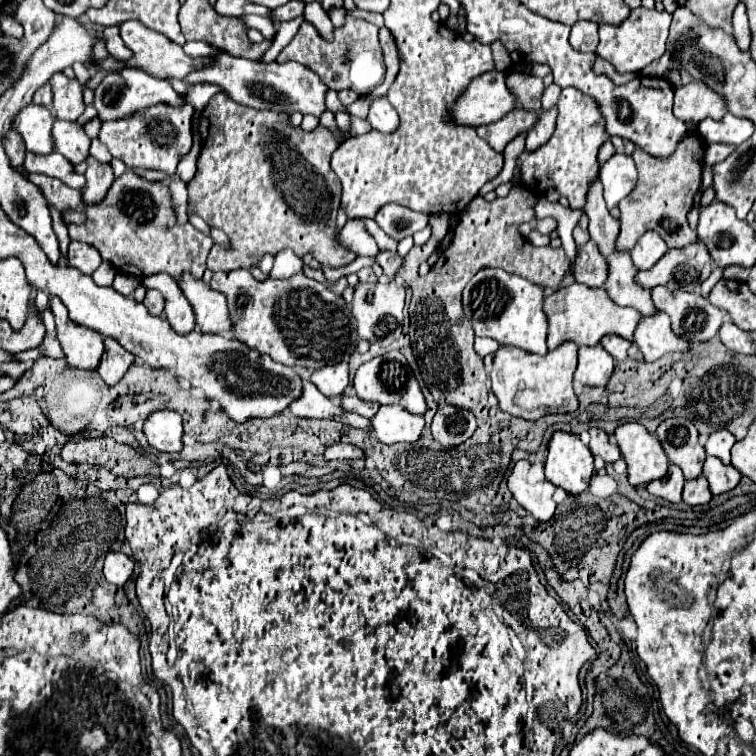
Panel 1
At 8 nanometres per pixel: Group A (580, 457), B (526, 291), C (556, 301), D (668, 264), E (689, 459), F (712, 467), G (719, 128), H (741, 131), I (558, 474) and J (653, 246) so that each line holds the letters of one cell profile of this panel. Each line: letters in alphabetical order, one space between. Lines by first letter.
A I
B
C
D
E
F
G H
J

